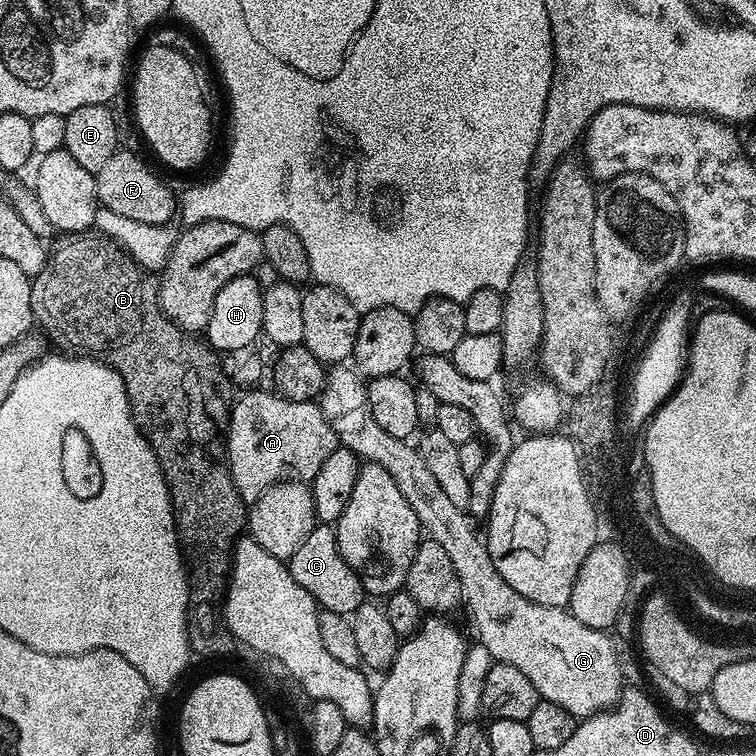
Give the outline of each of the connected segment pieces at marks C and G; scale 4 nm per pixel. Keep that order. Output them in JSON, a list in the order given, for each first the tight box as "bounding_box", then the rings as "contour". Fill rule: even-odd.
[{"bounding_box":[286,523,366,617],"contour":[[[317,523],[316,527],[310,530],[306,542],[302,542],[298,550],[294,550],[294,554],[288,557],[286,563],[294,582],[298,582],[302,590],[311,594],[323,611],[351,617],[353,612],[366,603],[362,582],[356,571],[344,561],[333,525]]]},{"bounding_box":[318,366,625,718],"contour":[[[352,366],[329,367],[327,369],[327,380],[324,391],[320,393],[318,403],[321,410],[324,411],[324,417],[332,423],[332,429],[334,430],[337,441],[339,441],[343,447],[349,448],[355,456],[360,457],[361,461],[369,464],[378,464],[382,466],[384,470],[390,470],[390,476],[398,482],[398,488],[402,490],[402,494],[406,494],[406,502],[410,502],[410,508],[414,510],[414,514],[418,514],[418,522],[420,523],[421,529],[426,533],[427,539],[438,542],[438,546],[442,546],[442,550],[446,550],[446,554],[450,554],[450,562],[454,562],[454,574],[458,574],[460,585],[462,586],[463,603],[465,605],[468,603],[468,608],[472,611],[472,624],[476,627],[477,634],[480,635],[477,636],[478,643],[486,646],[486,650],[490,650],[493,661],[501,664],[509,664],[510,666],[515,666],[517,670],[522,670],[522,674],[526,674],[526,678],[530,678],[530,682],[534,682],[534,690],[538,690],[540,699],[554,702],[554,706],[562,706],[562,710],[566,710],[571,716],[583,718],[593,716],[596,712],[603,713],[610,708],[615,708],[620,701],[620,694],[625,687],[625,683],[621,676],[619,660],[616,657],[618,648],[617,645],[612,645],[612,640],[608,637],[609,633],[598,628],[582,626],[582,622],[578,622],[578,618],[574,618],[567,607],[555,608],[554,606],[542,606],[538,602],[530,602],[530,598],[522,598],[522,594],[518,594],[518,590],[514,590],[514,586],[510,586],[510,582],[506,582],[506,578],[502,578],[502,574],[498,574],[498,566],[494,566],[494,562],[490,558],[487,543],[482,539],[481,533],[480,536],[476,533],[476,528],[472,525],[475,523],[470,519],[465,509],[454,506],[454,502],[450,502],[450,498],[442,490],[442,485],[434,479],[434,474],[430,474],[429,468],[426,467],[426,462],[420,457],[419,447],[412,445],[411,448],[411,443],[409,443],[408,440],[394,438],[390,434],[386,434],[386,430],[382,430],[382,426],[378,426],[378,421],[374,419],[374,413],[370,410],[370,398],[368,397],[368,386],[365,377]]]}]

